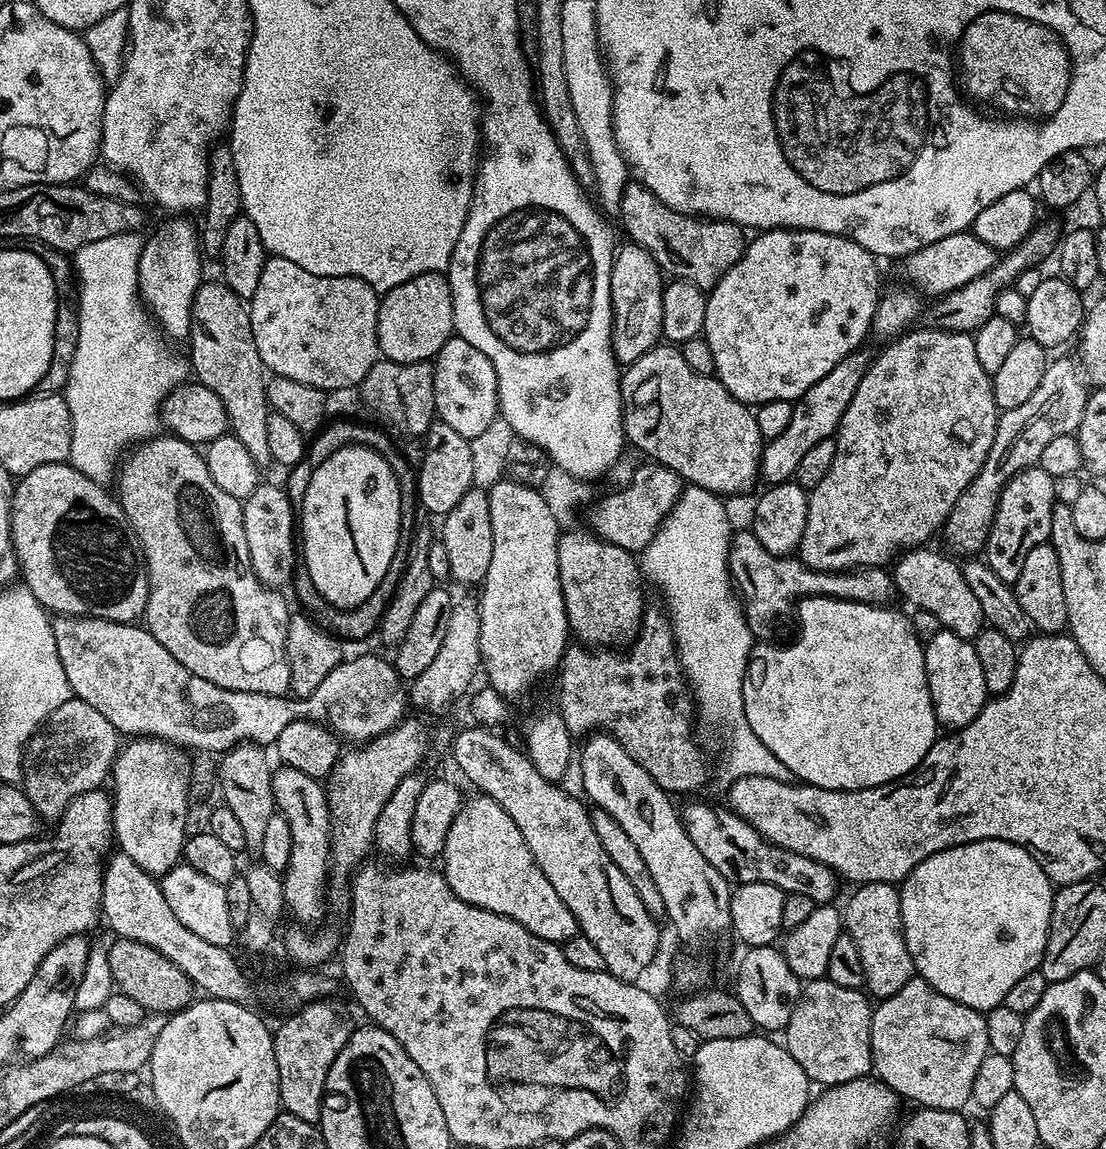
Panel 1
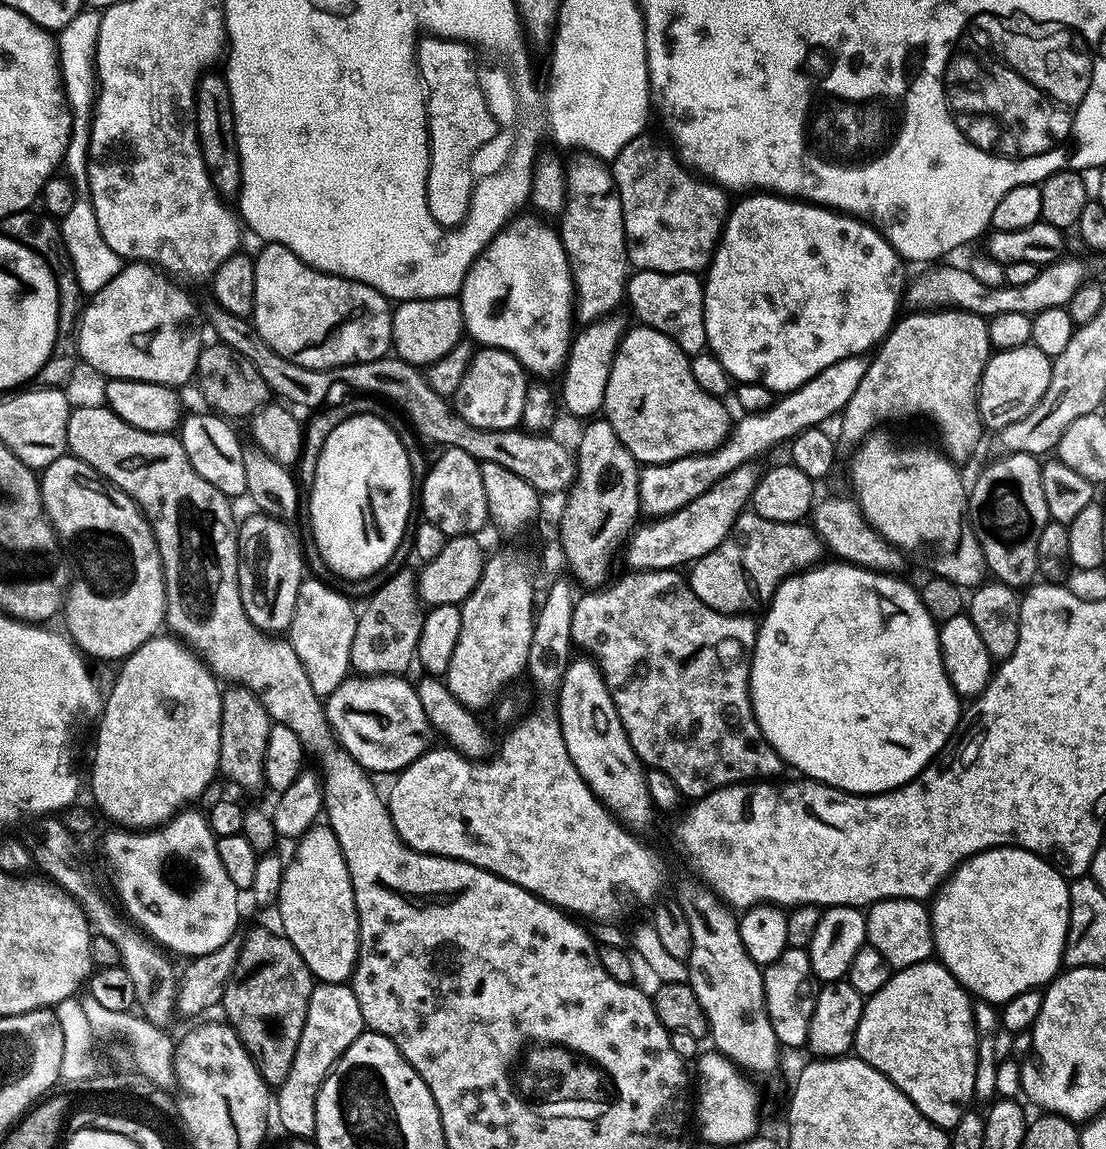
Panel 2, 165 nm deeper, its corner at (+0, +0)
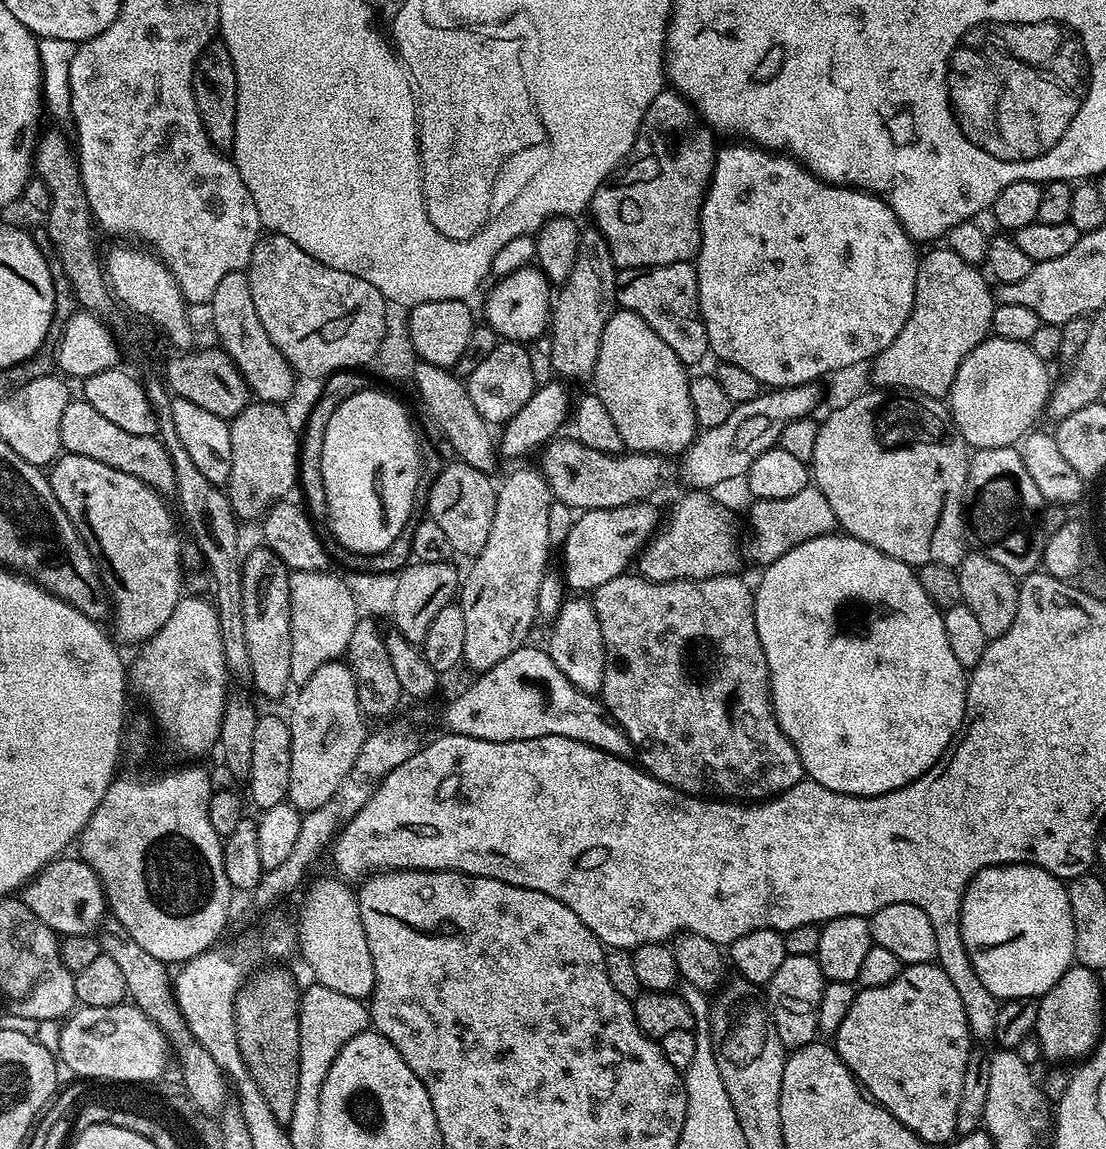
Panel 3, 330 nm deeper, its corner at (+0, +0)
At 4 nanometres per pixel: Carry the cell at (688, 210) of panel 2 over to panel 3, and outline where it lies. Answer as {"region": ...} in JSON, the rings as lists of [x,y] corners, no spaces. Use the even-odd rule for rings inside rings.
{"region":[[[661,90],[654,102],[650,102],[627,160],[605,178],[602,186],[598,186],[590,205],[590,213],[596,219],[594,227],[603,234],[605,242],[610,246],[610,254],[617,269],[647,270],[695,261],[700,253],[700,211],[704,193],[712,181],[718,151],[718,144],[712,139],[712,129],[700,119],[696,109],[679,92]]]}

